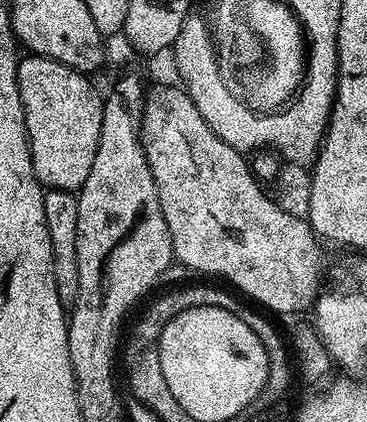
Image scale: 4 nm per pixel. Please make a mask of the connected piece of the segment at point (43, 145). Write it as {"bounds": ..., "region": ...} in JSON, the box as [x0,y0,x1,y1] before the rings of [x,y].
{"bounds":[17,53,105,192],"region":[[[29,53],[18,62],[17,84],[25,110],[25,134],[29,136],[33,172],[42,188],[80,192],[91,165],[95,165],[105,99],[89,79],[92,78],[88,74],[42,55]]]}

